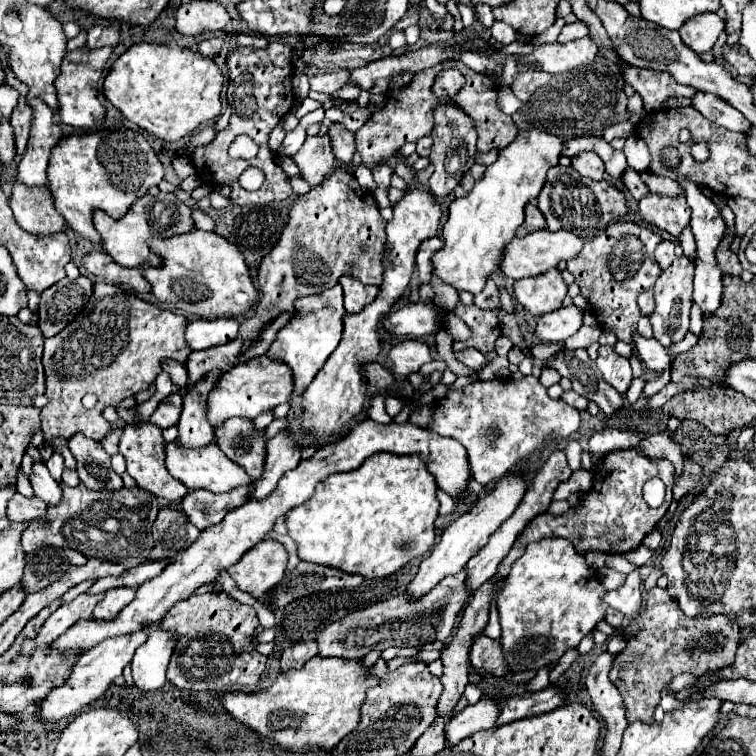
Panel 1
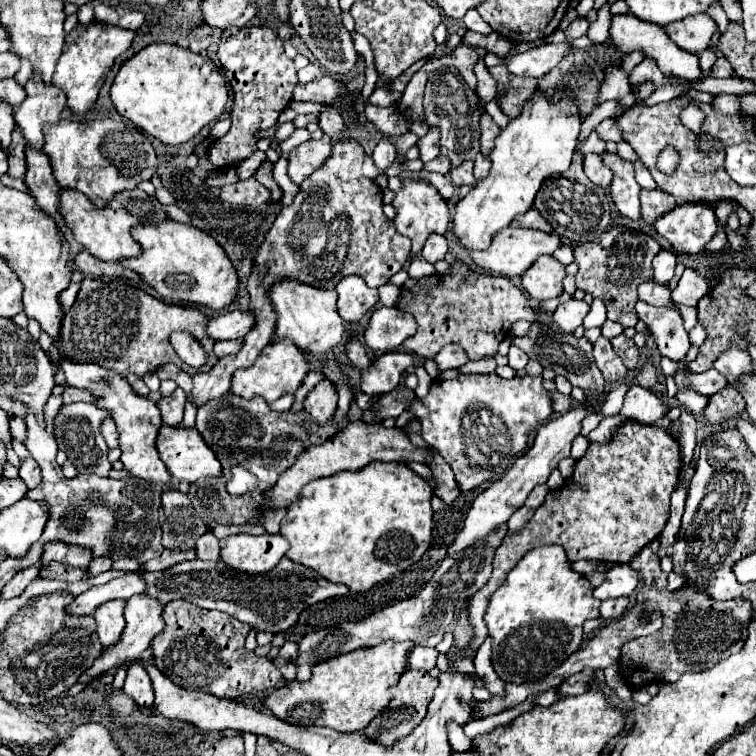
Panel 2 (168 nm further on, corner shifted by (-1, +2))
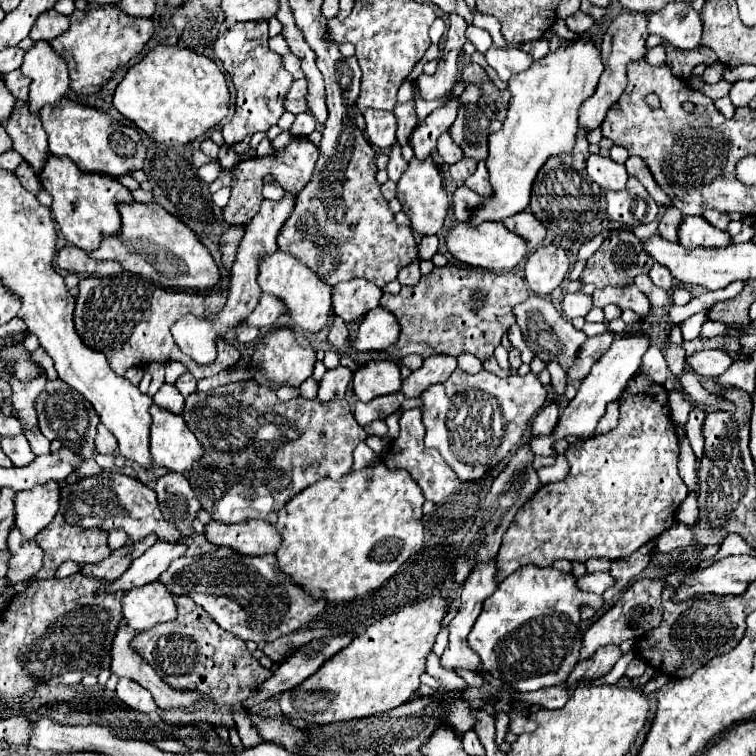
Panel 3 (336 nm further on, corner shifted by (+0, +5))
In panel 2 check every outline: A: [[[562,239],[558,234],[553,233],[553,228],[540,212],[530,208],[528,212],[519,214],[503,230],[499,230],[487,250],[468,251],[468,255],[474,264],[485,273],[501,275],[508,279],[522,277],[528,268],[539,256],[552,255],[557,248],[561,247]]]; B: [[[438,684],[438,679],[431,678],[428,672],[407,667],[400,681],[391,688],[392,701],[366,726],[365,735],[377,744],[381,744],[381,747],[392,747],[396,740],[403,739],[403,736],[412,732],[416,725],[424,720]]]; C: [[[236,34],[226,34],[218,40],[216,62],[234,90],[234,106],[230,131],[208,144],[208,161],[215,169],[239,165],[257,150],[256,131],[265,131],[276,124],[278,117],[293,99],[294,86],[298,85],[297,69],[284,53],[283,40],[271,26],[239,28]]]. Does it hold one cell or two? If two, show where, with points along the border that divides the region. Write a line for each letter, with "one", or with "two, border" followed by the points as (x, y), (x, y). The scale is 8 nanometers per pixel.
A: two, border (509, 224), (511, 227), (540, 229), (552, 233)
B: one
C: one

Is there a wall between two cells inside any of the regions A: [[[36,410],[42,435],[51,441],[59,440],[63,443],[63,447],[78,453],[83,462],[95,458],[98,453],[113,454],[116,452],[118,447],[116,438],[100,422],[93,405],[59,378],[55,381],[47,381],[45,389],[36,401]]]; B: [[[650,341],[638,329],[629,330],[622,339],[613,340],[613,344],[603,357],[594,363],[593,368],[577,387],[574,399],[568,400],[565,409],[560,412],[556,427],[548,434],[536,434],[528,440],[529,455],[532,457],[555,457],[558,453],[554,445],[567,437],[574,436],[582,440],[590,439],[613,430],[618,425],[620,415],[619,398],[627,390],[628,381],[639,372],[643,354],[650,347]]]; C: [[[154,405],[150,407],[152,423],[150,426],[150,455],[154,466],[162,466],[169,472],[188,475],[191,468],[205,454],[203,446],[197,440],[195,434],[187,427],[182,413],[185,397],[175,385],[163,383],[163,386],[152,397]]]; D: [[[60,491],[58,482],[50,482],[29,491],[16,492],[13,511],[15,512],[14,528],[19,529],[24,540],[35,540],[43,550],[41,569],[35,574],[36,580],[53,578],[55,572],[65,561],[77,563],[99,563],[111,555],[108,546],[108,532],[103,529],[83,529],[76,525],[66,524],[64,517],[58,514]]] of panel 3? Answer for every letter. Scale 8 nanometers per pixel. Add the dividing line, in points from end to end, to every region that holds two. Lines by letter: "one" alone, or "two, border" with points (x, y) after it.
A: two, border (99, 421), (97, 423), (95, 448), (98, 452)
B: two, border (617, 401), (611, 400), (606, 405), (605, 411), (596, 424), (595, 434)
C: two, border (154, 404), (174, 414), (181, 415)
D: two, border (57, 513), (45, 526), (34, 539)

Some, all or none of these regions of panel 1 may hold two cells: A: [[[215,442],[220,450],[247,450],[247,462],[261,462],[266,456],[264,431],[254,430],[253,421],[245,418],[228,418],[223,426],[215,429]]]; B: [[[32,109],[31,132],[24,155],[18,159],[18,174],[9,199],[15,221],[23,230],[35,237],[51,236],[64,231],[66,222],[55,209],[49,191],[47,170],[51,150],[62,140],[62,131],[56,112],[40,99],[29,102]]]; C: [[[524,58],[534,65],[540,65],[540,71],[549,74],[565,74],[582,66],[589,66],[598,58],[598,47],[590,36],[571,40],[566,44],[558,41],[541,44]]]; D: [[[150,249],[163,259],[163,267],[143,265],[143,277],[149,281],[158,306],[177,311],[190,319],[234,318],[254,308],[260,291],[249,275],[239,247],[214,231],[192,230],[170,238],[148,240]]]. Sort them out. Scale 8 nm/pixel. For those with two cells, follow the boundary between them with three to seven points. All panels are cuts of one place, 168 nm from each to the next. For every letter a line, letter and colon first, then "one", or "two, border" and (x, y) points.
A: one
B: two, border (16, 181), (28, 187), (44, 187), (47, 189)
C: one
D: one

